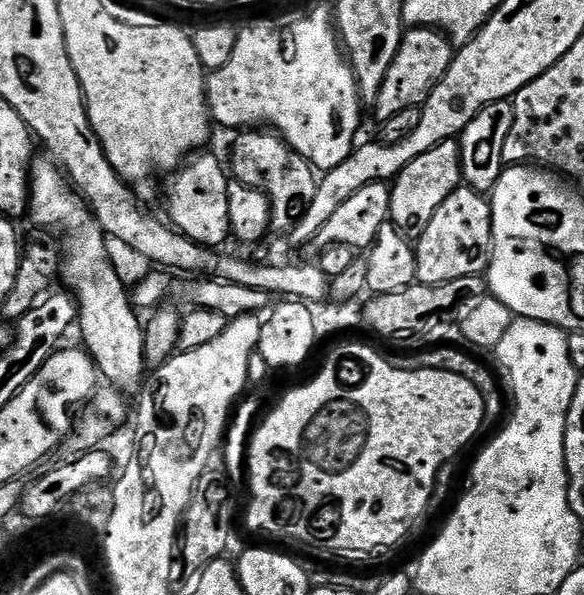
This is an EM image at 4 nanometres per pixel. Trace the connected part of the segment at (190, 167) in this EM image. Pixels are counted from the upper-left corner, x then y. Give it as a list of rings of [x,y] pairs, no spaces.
[[[200,152],[189,157],[180,169],[171,175],[172,183],[168,186],[168,214],[171,225],[199,246],[220,248],[224,241],[229,241],[232,225],[226,197],[226,170],[209,152]]]

